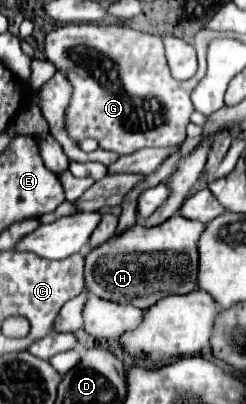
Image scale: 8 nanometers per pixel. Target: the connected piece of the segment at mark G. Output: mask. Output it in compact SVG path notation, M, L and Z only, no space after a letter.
M67 24L49 32L45 38L45 56L73 82L69 132L75 142L91 136L99 140L99 148L117 152L119 156L147 146L179 146L185 140L185 128L193 112L189 94L205 74L205 50L213 36L219 36L219 32L201 30L195 36L199 70L191 80L179 82L167 68L163 42L157 34L145 34L129 26L99 24Z

